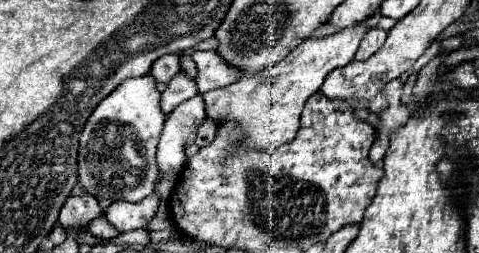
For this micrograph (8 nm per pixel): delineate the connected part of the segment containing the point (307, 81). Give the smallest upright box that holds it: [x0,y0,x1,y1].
[201,21,369,151]

